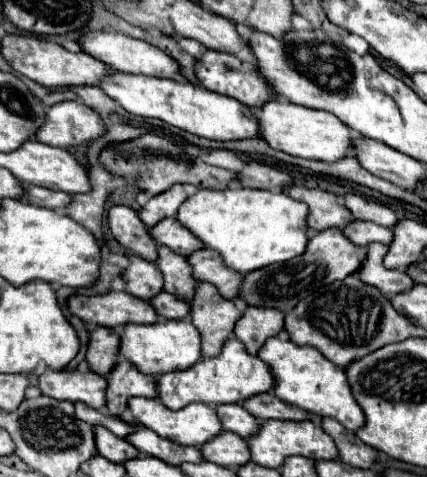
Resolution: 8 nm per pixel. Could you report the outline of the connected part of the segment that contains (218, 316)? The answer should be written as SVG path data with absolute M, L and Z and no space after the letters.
M198 281L190 307L192 323L202 335L202 355L218 357L224 341L234 335L234 325L242 317L240 307L220 297L218 289L204 281Z

